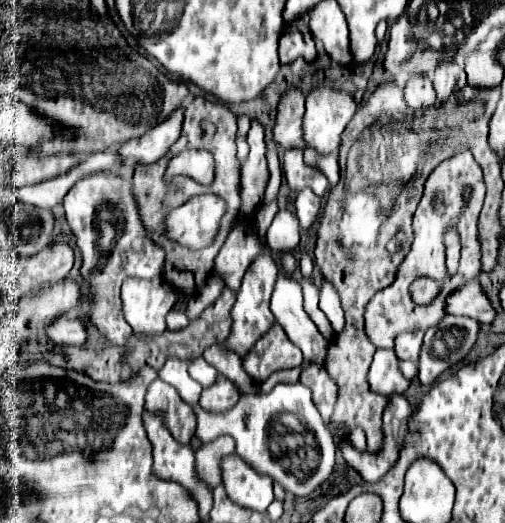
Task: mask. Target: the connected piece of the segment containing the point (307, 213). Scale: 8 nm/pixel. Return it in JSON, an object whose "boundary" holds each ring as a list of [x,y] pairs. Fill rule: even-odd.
{"boundary":[[[309,188],[301,190],[295,200],[295,214],[299,218],[299,226],[309,228],[319,218],[319,212],[321,212],[321,198],[315,196],[313,190]]]}

